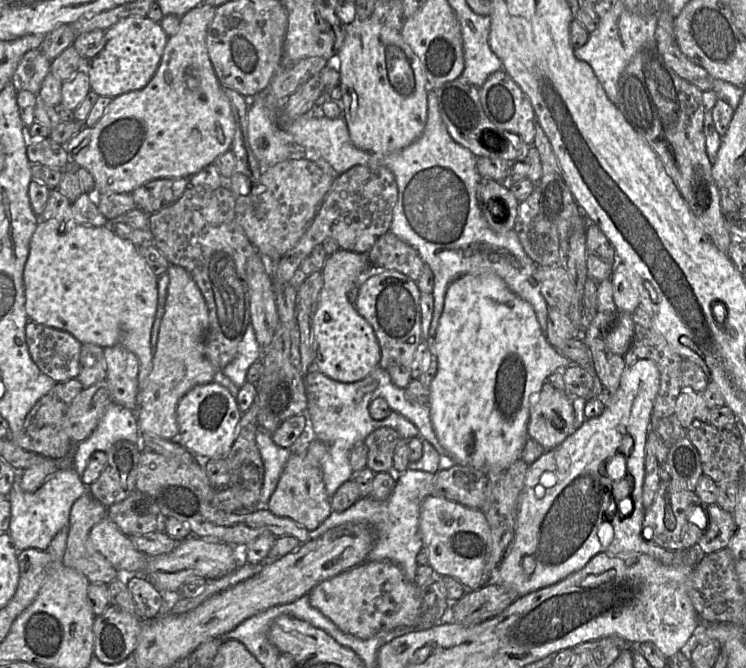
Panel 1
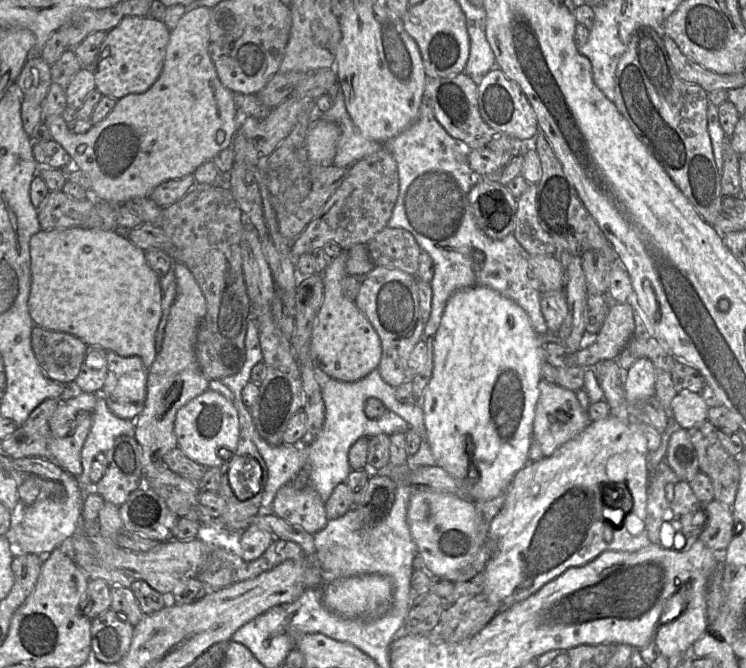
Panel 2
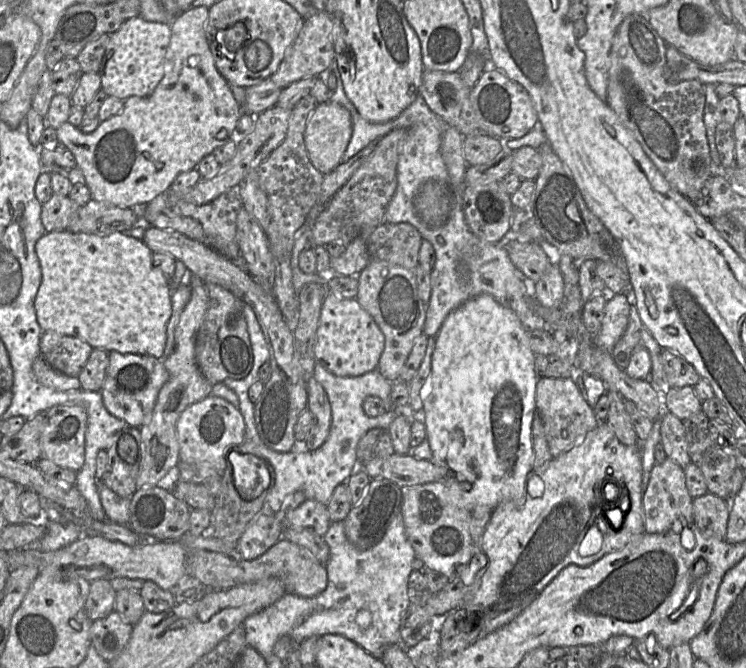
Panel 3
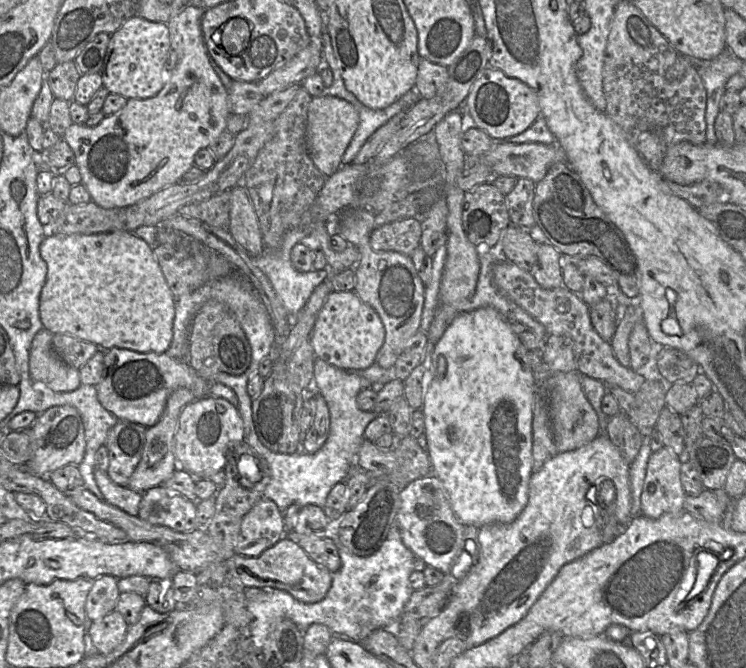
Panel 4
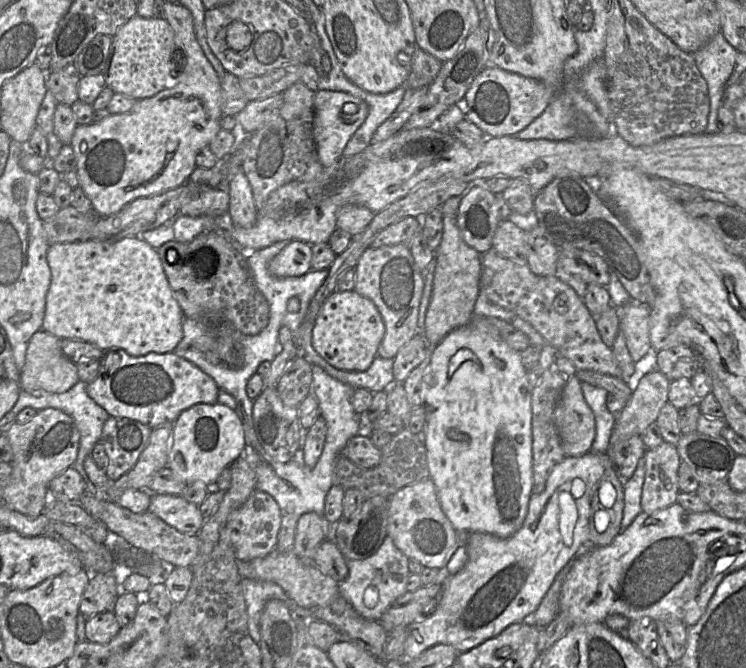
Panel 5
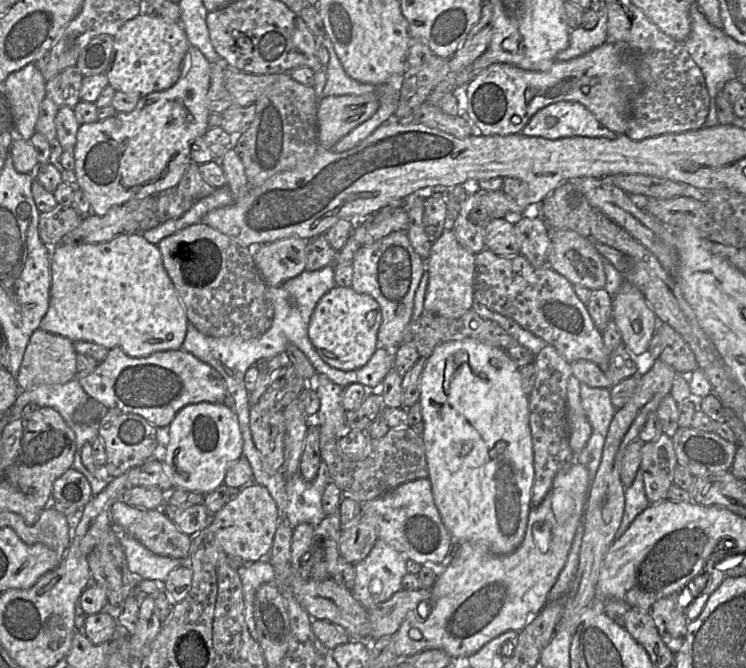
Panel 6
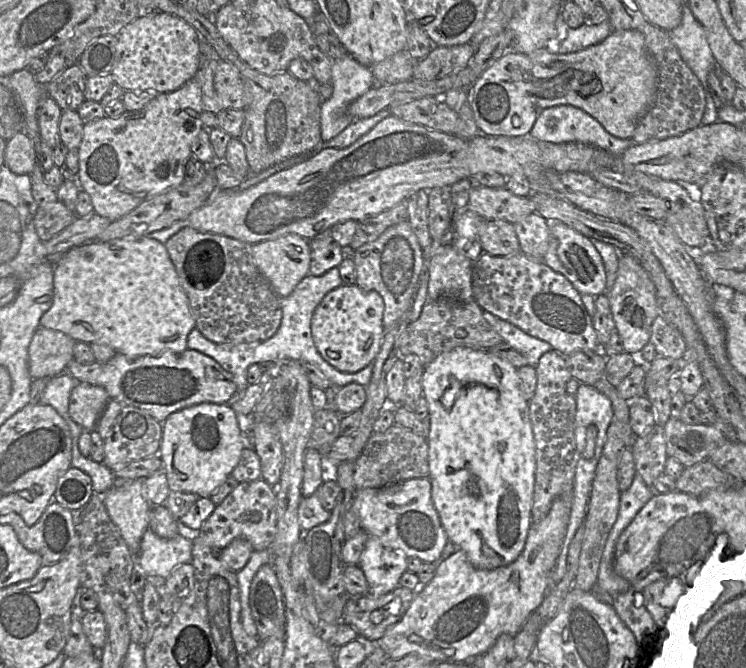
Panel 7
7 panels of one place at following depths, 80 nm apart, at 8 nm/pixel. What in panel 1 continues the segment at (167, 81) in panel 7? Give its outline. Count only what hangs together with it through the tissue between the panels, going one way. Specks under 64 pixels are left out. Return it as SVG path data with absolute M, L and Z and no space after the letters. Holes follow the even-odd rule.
M130 16L120 20L104 32L96 54L83 61L82 69L89 76L91 90L113 99L143 89L157 71L168 38L161 24L147 17Z

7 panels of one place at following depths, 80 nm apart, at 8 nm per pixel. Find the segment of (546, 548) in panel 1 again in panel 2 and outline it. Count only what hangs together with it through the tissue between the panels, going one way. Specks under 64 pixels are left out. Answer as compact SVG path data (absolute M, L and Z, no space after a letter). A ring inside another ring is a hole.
M639 358L624 372L624 392L625 400L631 406L628 419L619 419L609 414L604 419L591 421L579 435L561 445L551 456L528 462L509 484L503 506L490 523L488 538L493 554L486 566L482 592L489 601L499 607L499 610L525 600L567 569L584 566L605 551L635 552L650 544L645 524L649 451L644 435L644 418L640 413L641 404L655 393L655 369L650 359ZM616 454L621 455L625 461L626 478L623 483L631 496L631 509L625 513L623 522L618 527L612 526L603 517L603 508L607 502L616 507L623 503L618 491L615 501L611 492L613 483L606 473L609 458ZM536 483L540 484L540 492L539 495L532 496L530 490Z

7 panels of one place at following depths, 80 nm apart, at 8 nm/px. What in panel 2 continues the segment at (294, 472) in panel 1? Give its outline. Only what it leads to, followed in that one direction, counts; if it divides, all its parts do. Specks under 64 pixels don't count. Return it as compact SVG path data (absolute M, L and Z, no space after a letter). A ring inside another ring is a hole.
M292 482L277 491L271 512L311 534L323 529L329 520L325 502L312 485L297 489Z

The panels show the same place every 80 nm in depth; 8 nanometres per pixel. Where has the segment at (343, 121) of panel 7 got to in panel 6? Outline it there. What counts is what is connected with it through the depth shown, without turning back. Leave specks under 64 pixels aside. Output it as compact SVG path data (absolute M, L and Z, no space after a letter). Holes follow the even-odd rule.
M327 35L317 36L317 40L328 50L329 62L326 69L327 81L323 91L324 96L364 95L370 90L376 90L376 85L361 83L345 72L333 44Z

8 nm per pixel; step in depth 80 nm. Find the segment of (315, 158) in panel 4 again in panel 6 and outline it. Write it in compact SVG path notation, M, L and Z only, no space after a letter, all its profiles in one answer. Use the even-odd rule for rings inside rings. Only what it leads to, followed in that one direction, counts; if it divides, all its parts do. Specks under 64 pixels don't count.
M376 94L323 96L318 101L319 148L331 150L355 127L371 118L380 105Z

